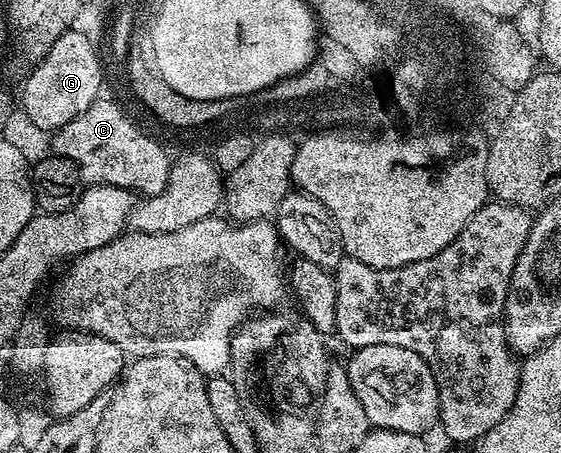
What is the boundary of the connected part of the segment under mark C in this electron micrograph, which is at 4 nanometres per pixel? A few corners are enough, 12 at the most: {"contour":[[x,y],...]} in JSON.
{"contour":[[106,98],[55,129],[50,151],[88,185],[151,196],[164,148]]}

